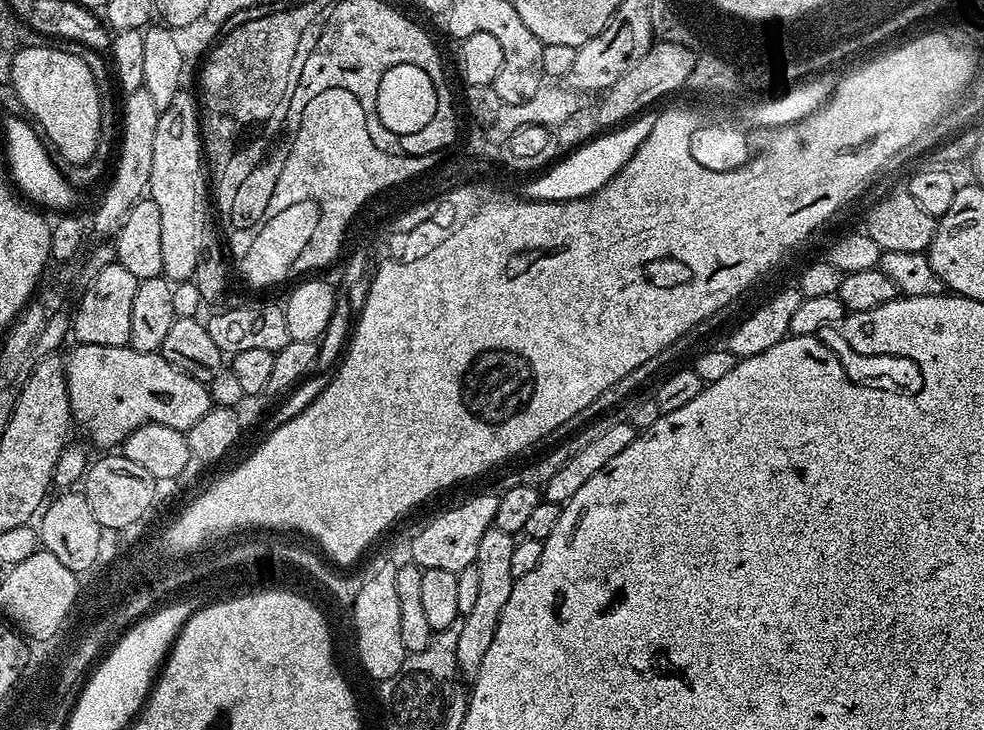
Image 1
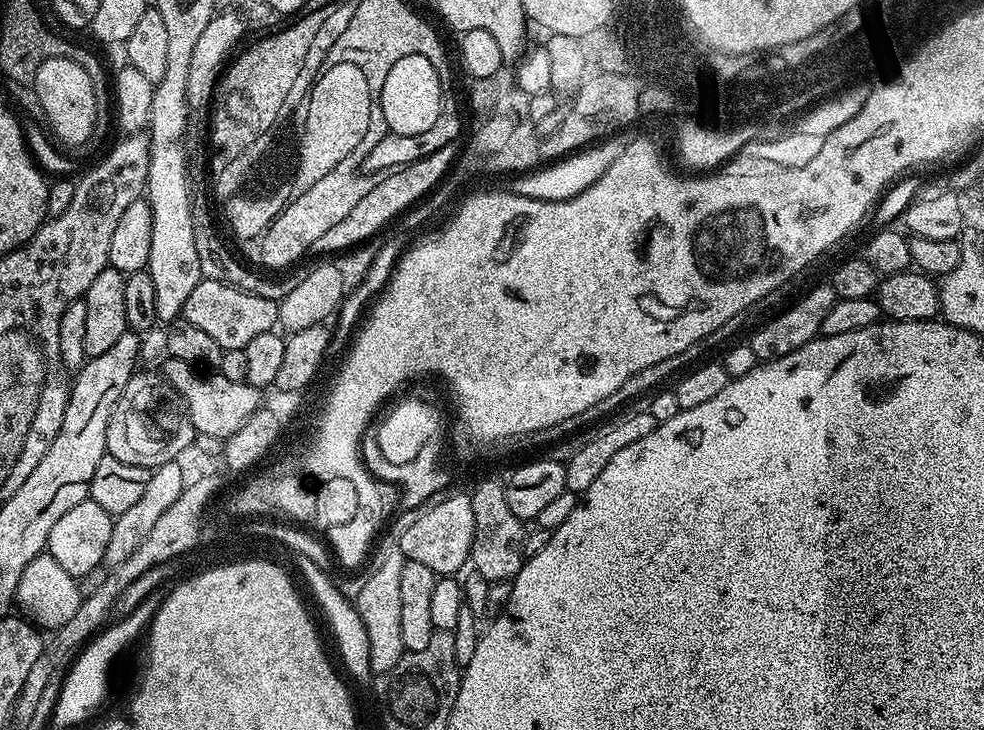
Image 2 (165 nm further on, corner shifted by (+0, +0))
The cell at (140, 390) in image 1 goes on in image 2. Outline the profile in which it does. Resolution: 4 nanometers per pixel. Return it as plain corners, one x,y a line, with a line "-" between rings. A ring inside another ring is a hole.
168,358
165,361
162,375
184,401
184,408
190,414
190,422
201,437
213,436
217,442
227,440
235,434
238,426
242,426
242,422
246,422
246,418
250,418
250,414
254,414
262,406
261,389
246,382
230,382
230,378
219,374
203,376
200,373
203,371
181,360

